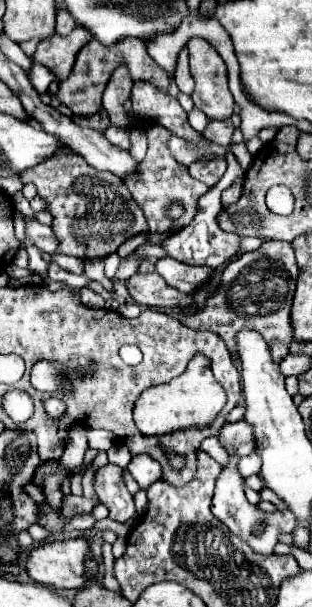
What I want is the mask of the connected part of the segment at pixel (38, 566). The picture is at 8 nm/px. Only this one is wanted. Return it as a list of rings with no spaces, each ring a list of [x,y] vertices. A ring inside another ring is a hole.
[[[56,540],[36,546],[26,556],[28,576],[50,588],[82,588],[86,540]]]

